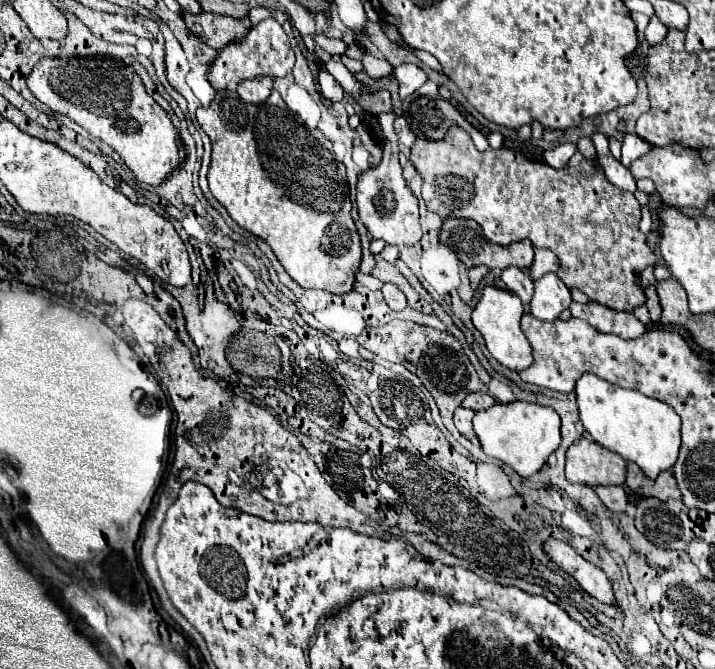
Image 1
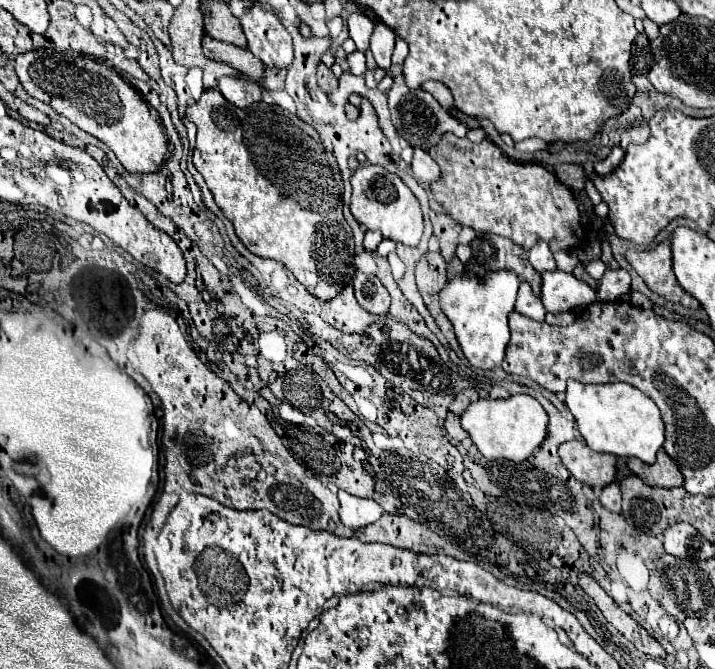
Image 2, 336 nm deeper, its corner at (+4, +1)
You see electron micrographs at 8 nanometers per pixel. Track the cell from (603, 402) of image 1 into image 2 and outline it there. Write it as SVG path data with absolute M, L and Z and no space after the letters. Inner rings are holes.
M570 380L566 388L566 406L570 408L582 438L594 452L610 452L624 458L636 456L646 464L654 464L656 452L664 444L664 422L658 406L638 388L624 382L592 386Z

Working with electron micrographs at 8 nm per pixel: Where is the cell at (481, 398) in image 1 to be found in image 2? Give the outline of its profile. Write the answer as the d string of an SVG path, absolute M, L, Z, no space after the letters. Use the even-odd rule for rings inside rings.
M468 388L468 390L462 390L456 398L454 398L454 402L450 404L450 412L454 412L454 414L462 414L472 402L476 402L480 396L478 396L478 392L476 390L472 390L472 388Z

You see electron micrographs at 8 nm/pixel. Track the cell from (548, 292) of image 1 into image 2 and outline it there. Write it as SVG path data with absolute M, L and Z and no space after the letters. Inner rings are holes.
M562 270L542 274L542 304L546 312L570 312L576 306L586 308L594 302L598 302L596 290L572 274Z

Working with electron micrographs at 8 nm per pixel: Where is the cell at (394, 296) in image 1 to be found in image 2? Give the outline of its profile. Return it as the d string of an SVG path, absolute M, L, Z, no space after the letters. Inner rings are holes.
M356 274L354 282L354 292L362 308L366 308L372 314L386 314L390 308L390 294L382 286L382 282L376 276L366 276L366 274Z

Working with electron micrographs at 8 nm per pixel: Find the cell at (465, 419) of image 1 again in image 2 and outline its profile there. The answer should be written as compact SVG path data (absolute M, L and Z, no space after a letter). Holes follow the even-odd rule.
M452 412L446 416L444 428L446 428L446 432L448 432L454 440L458 440L458 442L462 442L462 440L468 438L468 434L466 434L466 432L462 430L462 426L460 426L460 416L456 416L456 414L452 414Z

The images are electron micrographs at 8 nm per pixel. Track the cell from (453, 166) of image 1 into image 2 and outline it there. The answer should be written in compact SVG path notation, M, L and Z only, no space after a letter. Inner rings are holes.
M446 132L444 136L442 136L442 140L436 144L436 146L432 146L430 148L430 156L436 160L436 164L440 166L440 178L438 178L438 182L432 182L430 184L430 190L432 190L432 194L434 194L434 200L460 224L460 226L468 226L468 228L472 228L472 230L476 230L476 232L492 232L492 234L498 234L498 236L504 236L504 238L510 238L510 240L514 240L518 246L522 246L524 250L530 250L538 240L546 240L548 242L548 246L550 246L550 250L552 252L560 252L560 250L576 250L584 240L586 240L586 228L582 226L582 216L580 216L580 208L578 208L578 204L576 204L576 200L574 200L574 196L572 196L572 192L552 174L552 172L548 172L542 164L532 164L532 162L526 162L526 164L522 164L522 162L514 162L514 160L510 160L510 158L506 158L504 154L502 154L502 150L492 142L492 140L482 140L480 144L472 144L468 138L458 138L458 136L454 136L452 132Z

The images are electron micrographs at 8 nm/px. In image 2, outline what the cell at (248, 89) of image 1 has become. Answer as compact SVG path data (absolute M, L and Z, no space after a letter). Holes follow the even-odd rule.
M224 76L218 82L218 90L238 108L248 108L252 102L258 102L262 98L260 84L246 76Z

